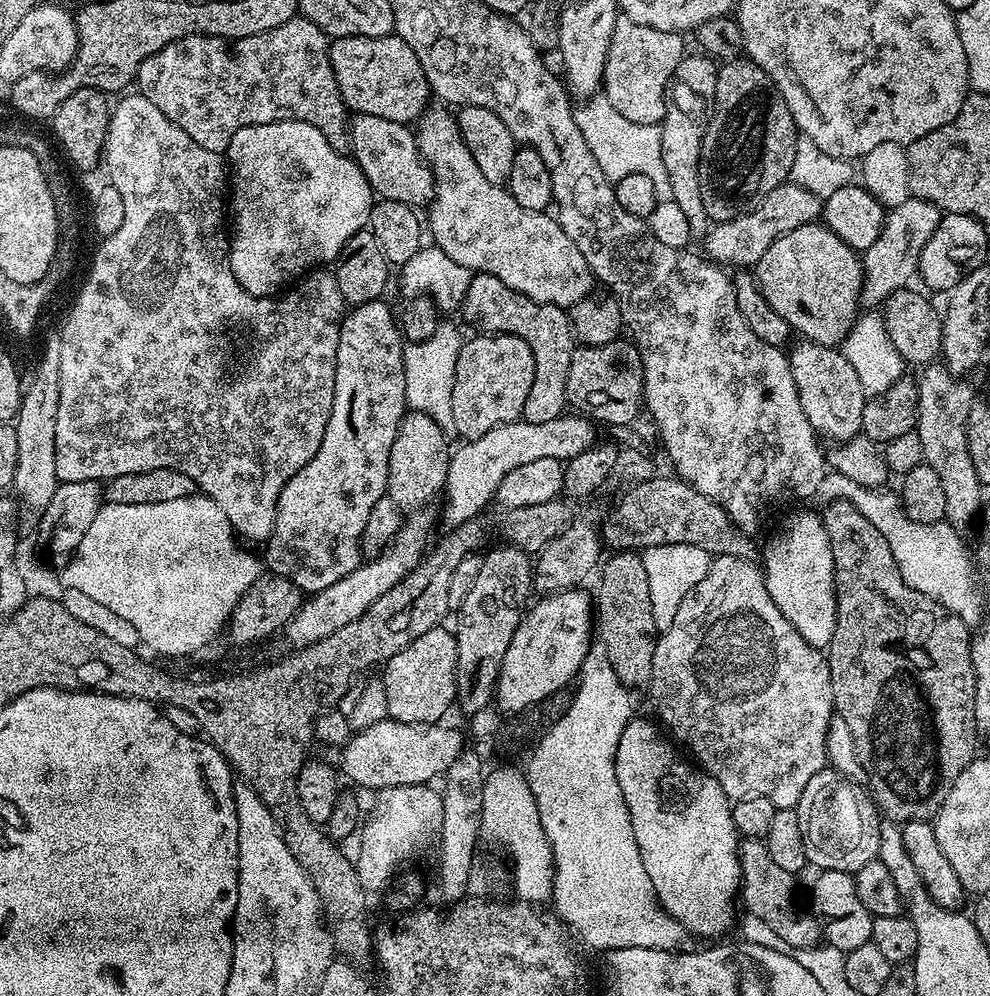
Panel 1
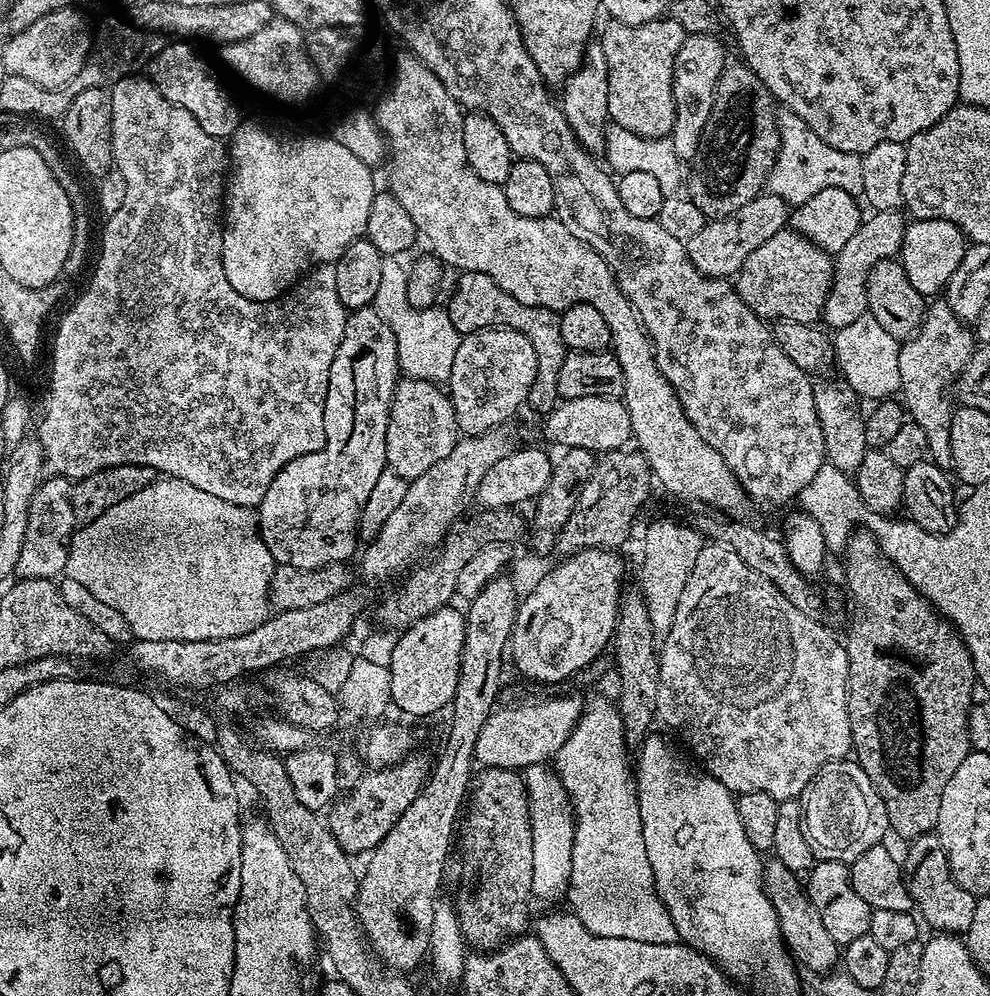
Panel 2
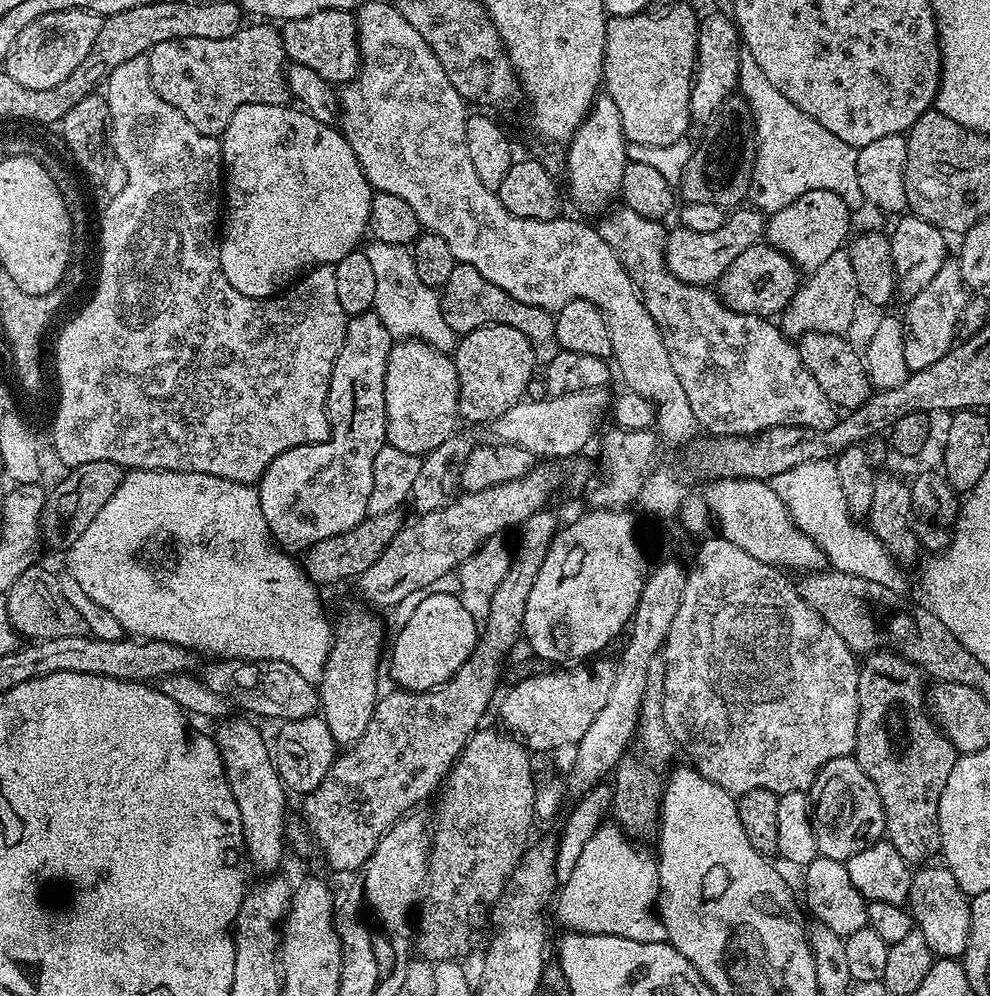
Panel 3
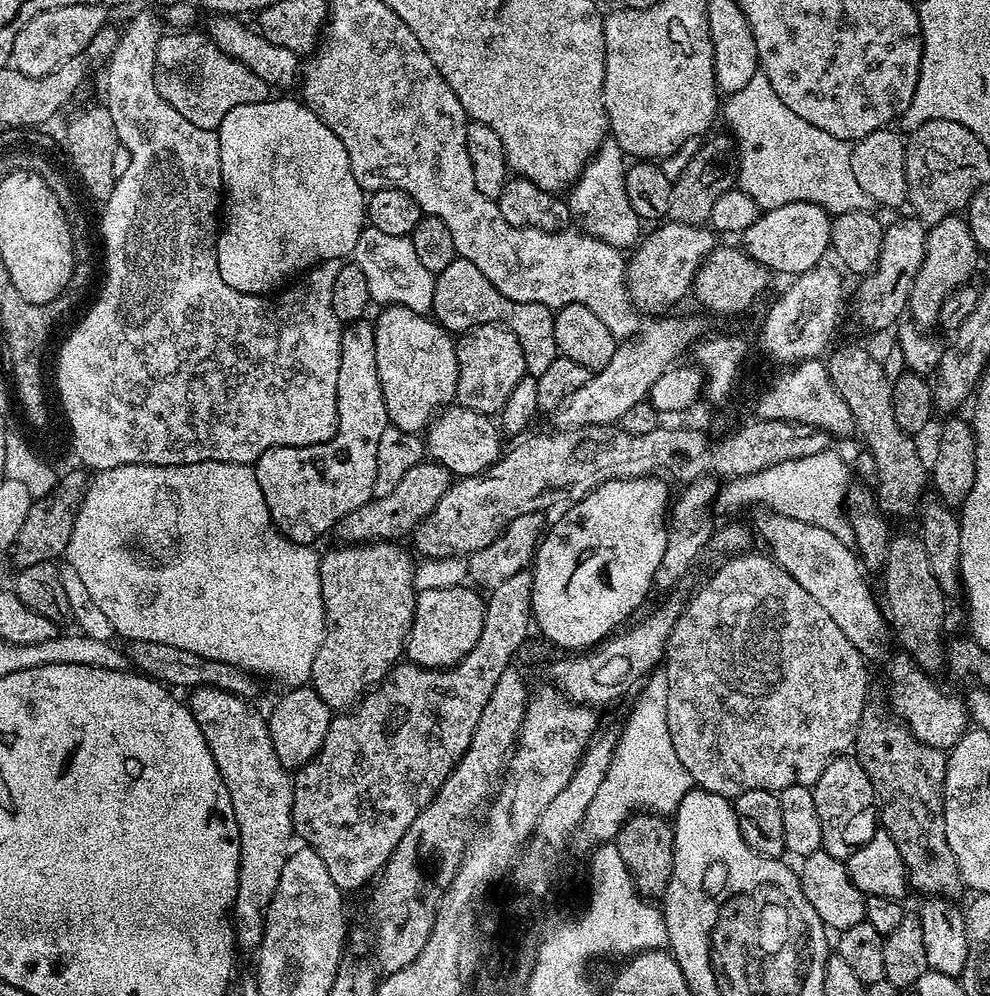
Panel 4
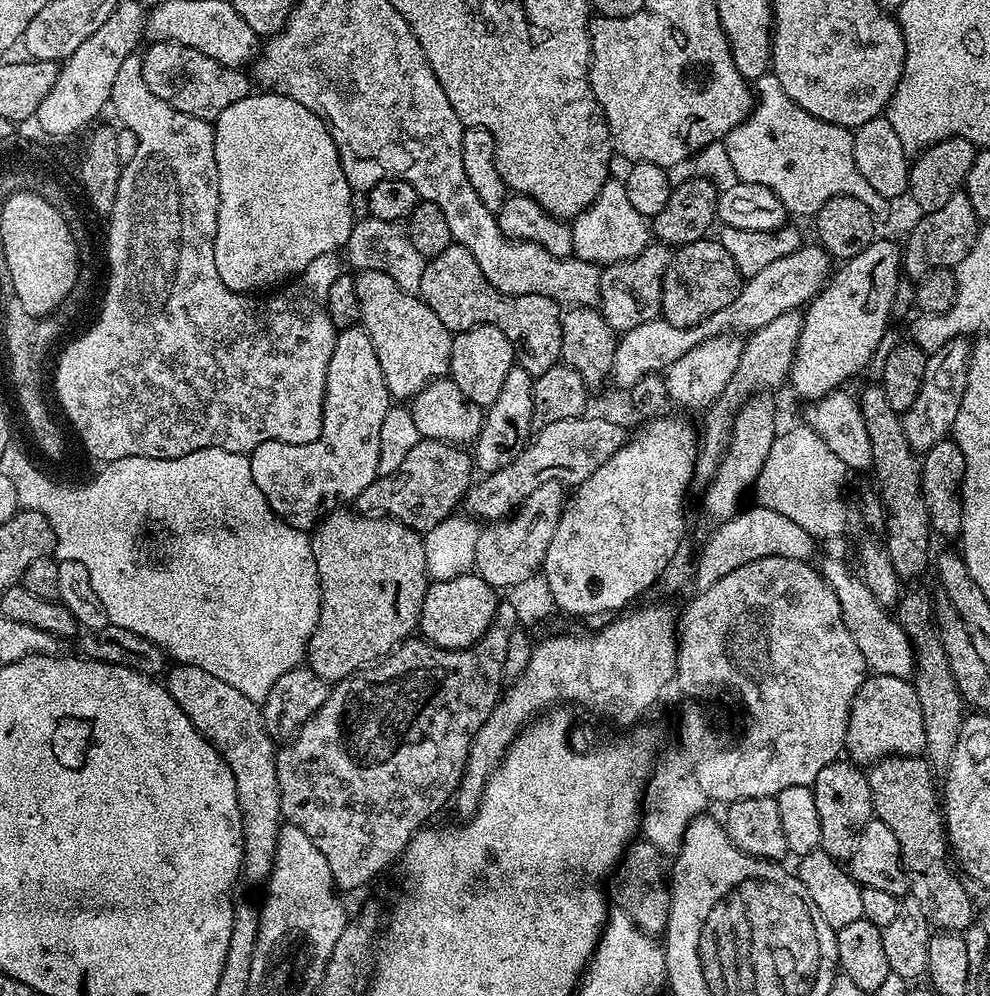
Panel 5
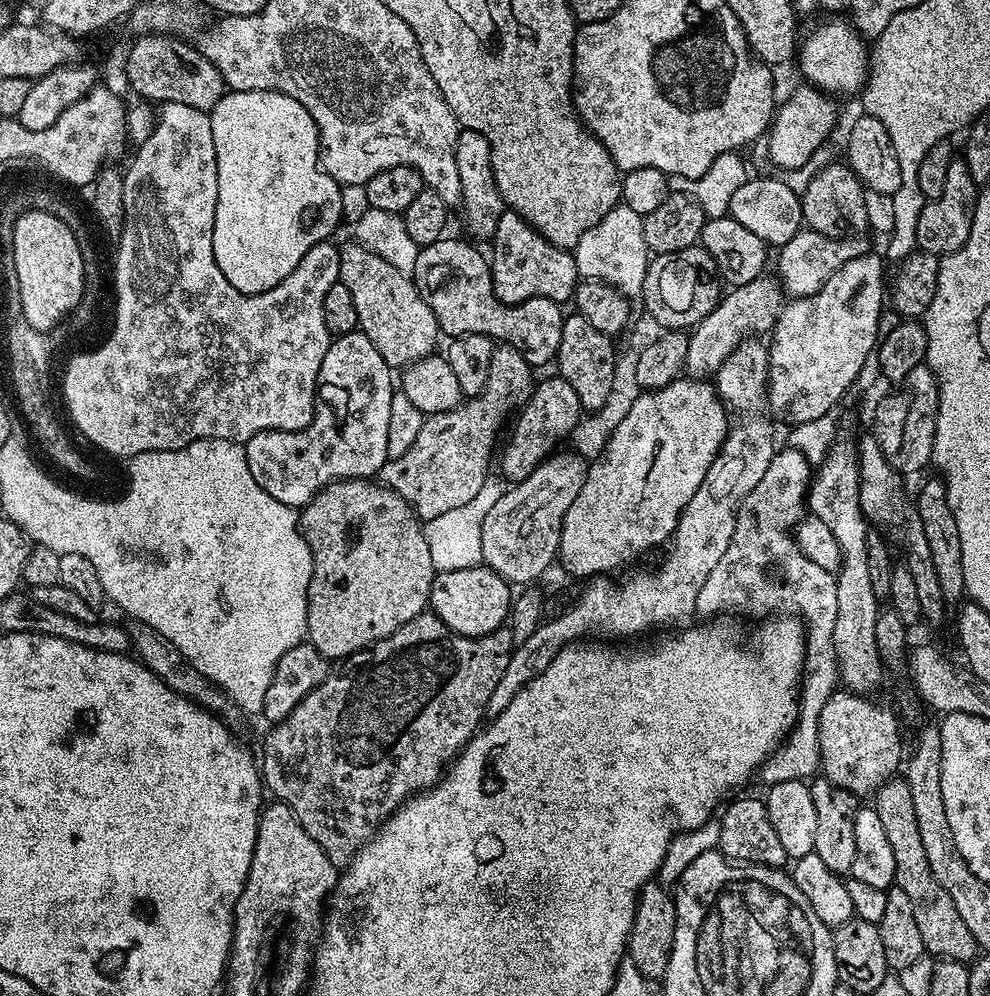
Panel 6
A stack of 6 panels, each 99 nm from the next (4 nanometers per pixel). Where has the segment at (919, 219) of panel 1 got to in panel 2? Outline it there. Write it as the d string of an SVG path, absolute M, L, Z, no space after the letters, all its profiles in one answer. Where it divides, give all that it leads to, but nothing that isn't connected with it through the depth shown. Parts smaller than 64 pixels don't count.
M873 211L872 217L865 219L858 230L854 230L850 242L835 253L832 265L832 289L824 303L822 320L829 329L837 330L848 326L867 313L866 282L870 278L870 270L879 260L891 260L899 257L900 247L904 241L906 216L903 211Z

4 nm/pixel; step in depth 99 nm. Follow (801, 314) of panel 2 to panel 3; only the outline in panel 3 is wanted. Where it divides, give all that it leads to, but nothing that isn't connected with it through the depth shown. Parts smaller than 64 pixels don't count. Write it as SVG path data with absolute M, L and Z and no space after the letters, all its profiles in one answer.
M761 242L750 246L750 250L742 250L742 254L738 254L738 258L734 258L730 266L726 266L714 285L714 291L730 310L776 318L792 301L801 283L801 273L792 260L786 258L786 254L782 254L777 248Z

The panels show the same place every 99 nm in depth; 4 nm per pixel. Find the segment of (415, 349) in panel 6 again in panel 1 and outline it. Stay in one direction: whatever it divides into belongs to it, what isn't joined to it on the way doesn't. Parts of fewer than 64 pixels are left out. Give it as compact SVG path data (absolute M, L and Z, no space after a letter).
M409 411L400 423L394 446L390 446L390 466L388 467L388 490L386 495L398 506L402 514L411 514L425 507L441 493L450 459L450 447L446 433L430 418L421 412Z

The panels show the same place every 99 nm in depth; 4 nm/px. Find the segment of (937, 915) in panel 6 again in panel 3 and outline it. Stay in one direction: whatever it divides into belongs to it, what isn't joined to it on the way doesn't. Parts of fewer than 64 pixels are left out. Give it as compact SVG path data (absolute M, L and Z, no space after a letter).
M895 650L873 651L863 657L858 674L858 730L854 758L862 770L874 782L884 807L884 831L886 839L902 854L909 865L920 866L940 852L940 827L938 826L938 802L950 770L954 770L957 758L955 746L936 726L926 707L926 676L920 668L911 664Z

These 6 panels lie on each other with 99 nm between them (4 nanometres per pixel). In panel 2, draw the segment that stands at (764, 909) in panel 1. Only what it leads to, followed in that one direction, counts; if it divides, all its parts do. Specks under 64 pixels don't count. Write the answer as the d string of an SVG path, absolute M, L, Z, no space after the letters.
M775 858L764 860L764 893L768 896L778 916L778 926L784 938L784 945L791 952L793 960L801 969L809 968L815 974L827 974L837 967L842 960L841 945L830 938L826 925L822 922L814 902L810 902L801 877L791 872L782 862Z

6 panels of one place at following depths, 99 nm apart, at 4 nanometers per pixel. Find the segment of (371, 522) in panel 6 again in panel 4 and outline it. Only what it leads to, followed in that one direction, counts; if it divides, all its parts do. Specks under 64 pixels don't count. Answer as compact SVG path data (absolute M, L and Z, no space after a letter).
M396 542L345 544L320 556L324 641L314 658L310 686L328 708L347 710L353 707L365 692L387 677L405 651L408 631L416 613L417 590L412 585L414 560L408 557L407 547L399 548L398 545Z

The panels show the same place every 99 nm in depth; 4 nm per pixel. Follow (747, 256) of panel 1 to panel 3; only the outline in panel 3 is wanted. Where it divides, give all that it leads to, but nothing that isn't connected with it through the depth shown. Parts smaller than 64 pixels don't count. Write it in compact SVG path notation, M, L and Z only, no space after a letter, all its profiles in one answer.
M740 206L725 219L722 226L718 226L718 230L710 230L707 234L698 234L698 230L690 230L689 228L673 227L673 232L671 229L667 233L664 242L664 261L668 263L668 269L682 282L705 286L715 285L720 275L726 270L726 266L730 266L730 262L734 262L734 258L738 258L738 254L742 254L742 250L750 250L750 246L764 240L765 223L765 213L751 206Z

